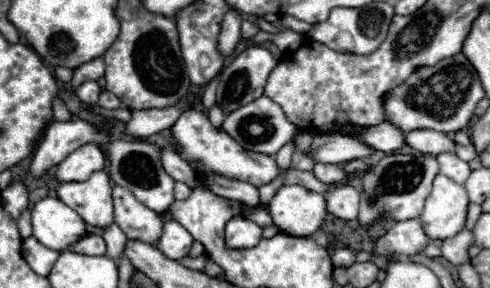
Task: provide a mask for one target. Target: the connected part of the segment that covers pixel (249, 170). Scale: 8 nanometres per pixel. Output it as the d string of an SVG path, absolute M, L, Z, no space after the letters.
M186 109L180 115L180 119L174 123L172 135L174 135L174 143L180 147L180 157L184 157L188 163L200 161L204 171L212 171L212 173L218 173L224 177L240 179L240 181L252 183L256 187L270 183L280 175L280 169L278 169L274 157L244 149L238 141L232 141L232 137L228 137L228 133L212 127L212 123L208 121L208 117L202 111Z

